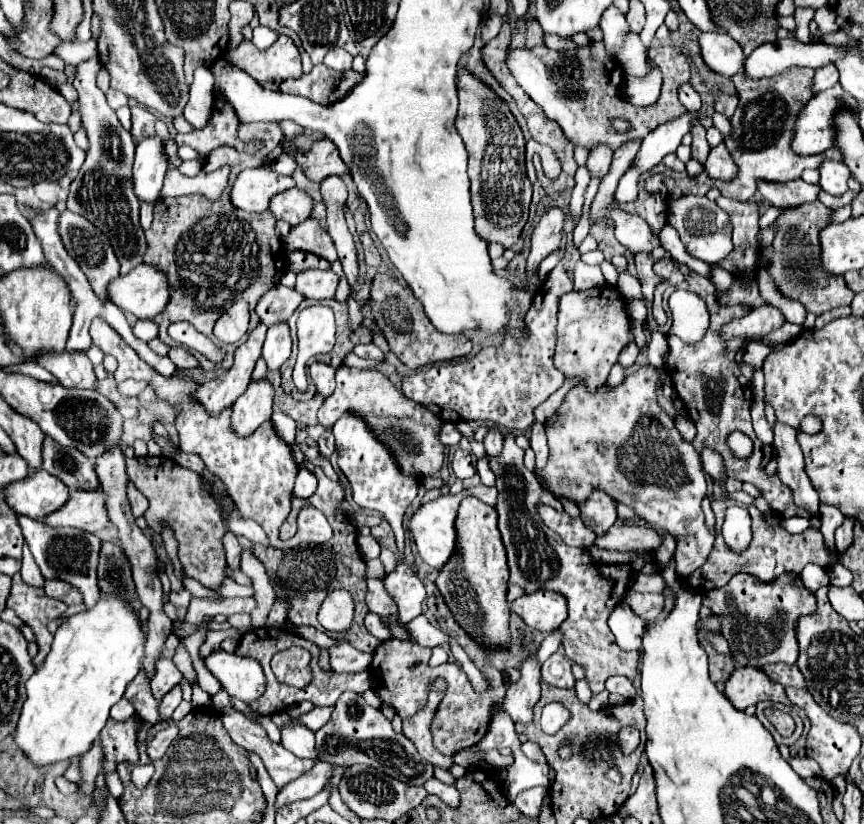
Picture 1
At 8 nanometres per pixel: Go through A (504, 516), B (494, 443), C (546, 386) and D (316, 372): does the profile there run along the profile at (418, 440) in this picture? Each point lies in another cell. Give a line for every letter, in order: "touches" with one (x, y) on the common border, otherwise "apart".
A: apart
B: apart
C: touches (421, 405)
D: touches (335, 383)

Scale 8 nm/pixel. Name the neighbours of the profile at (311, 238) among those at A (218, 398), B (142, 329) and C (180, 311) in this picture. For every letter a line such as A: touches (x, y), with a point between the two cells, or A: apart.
A: apart
B: apart
C: touches (284, 246)

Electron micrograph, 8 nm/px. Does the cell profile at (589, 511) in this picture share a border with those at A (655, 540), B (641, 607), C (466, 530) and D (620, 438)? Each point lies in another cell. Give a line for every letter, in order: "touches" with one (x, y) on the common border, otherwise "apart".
A: touches (607, 530)
B: apart
C: apart
D: touches (602, 492)

